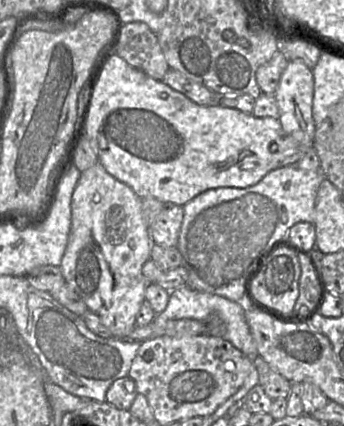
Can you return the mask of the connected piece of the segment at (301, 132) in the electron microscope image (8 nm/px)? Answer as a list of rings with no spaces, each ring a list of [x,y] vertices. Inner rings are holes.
[[[288,61],[284,69],[274,96],[278,106],[278,120],[283,133],[292,136],[303,146],[313,146],[315,134],[315,122],[312,114],[314,93],[314,77],[312,69],[308,68],[302,61]]]

